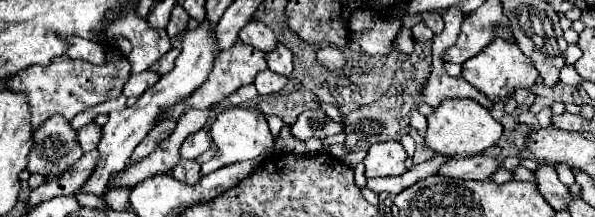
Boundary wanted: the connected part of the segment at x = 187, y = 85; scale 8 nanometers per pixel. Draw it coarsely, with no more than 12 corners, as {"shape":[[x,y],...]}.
{"shape":[[205,17],[173,71],[109,113],[83,193],[103,195],[159,113],[207,81],[219,47]]}

